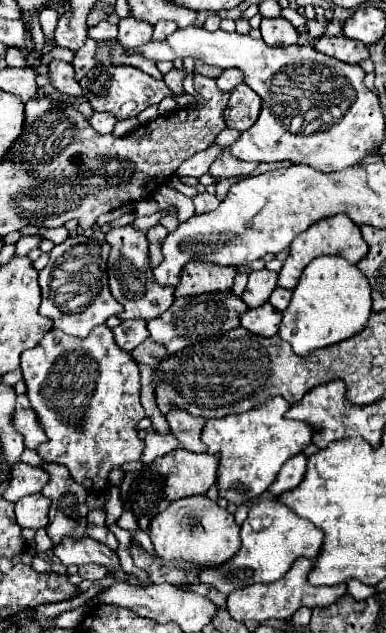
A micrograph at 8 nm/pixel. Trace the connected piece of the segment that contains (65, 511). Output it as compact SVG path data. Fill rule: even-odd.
M46 464L42 466L50 474L50 482L44 486L42 494L52 500L50 504L50 522L46 526L46 532L54 546L58 546L62 540L80 540L86 536L86 524L88 524L88 512L86 506L86 488L70 476L66 466L60 464Z

